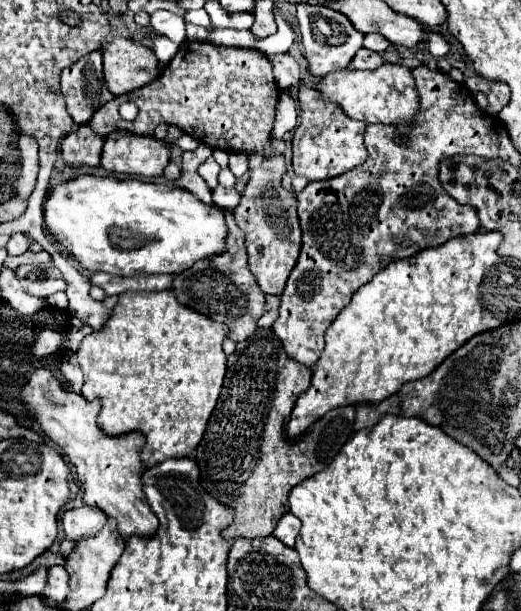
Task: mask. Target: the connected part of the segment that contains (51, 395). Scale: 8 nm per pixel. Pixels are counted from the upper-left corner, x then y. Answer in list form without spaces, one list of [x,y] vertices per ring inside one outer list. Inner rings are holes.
[[[44,367],[32,371],[26,385],[20,389],[20,403],[26,407],[26,411],[32,415],[32,419],[40,425],[44,435],[48,439],[52,439],[64,451],[66,459],[76,467],[80,489],[82,489],[82,499],[84,499],[86,505],[98,507],[108,517],[114,517],[116,523],[118,523],[118,531],[120,531],[120,535],[124,539],[134,535],[134,533],[148,537],[150,533],[154,533],[158,529],[158,519],[150,511],[150,507],[146,505],[142,485],[140,485],[140,475],[144,471],[144,465],[142,465],[142,461],[138,457],[138,451],[144,445],[144,435],[140,431],[132,431],[132,433],[124,433],[124,435],[116,435],[116,437],[106,435],[96,425],[96,417],[100,413],[100,399],[88,401],[80,393],[74,393],[72,389],[64,389],[62,383],[52,375],[52,371],[44,369]]]

